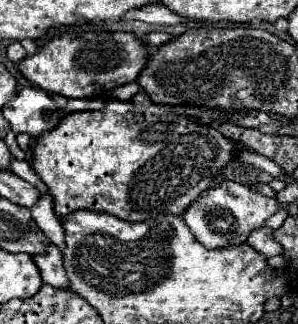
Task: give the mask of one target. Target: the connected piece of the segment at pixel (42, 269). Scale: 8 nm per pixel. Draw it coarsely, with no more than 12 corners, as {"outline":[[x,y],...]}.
{"outline":[[49,243],[49,253],[33,257],[43,283],[69,289],[63,255]]}

